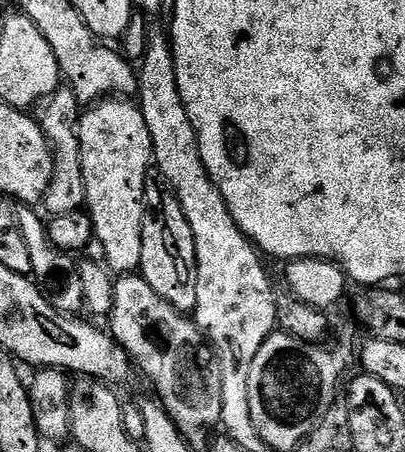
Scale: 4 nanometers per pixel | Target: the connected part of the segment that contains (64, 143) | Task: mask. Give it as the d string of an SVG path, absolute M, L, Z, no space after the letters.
M68 90L57 91L48 106L44 117L39 117L38 123L44 132L44 137L48 139L48 144L52 147L56 161L54 162L54 174L50 178L50 186L46 186L42 208L49 217L69 216L70 213L81 211L85 207L86 178L82 178L82 158L78 135L82 112L76 103L76 97Z

